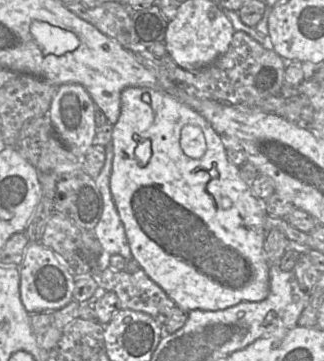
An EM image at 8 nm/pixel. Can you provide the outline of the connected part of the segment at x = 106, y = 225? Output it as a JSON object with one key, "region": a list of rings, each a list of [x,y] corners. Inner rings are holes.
{"region":[[[113,143],[105,146],[105,162],[95,178],[95,183],[102,197],[103,210],[100,219],[93,229],[105,255],[119,254],[130,260],[133,256],[110,190],[110,176],[113,161]]]}

